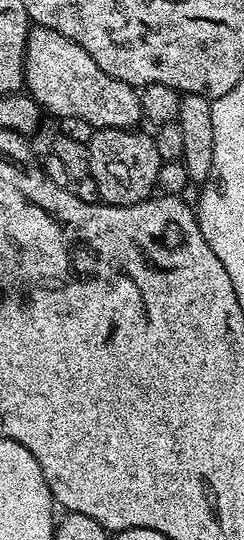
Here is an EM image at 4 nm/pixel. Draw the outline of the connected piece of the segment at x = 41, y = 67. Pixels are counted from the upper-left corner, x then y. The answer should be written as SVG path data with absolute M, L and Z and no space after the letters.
M42 25L29 31L24 88L46 114L54 113L57 119L87 119L94 129L131 129L143 121L141 98L134 86L107 75L107 71L79 47L79 43Z

